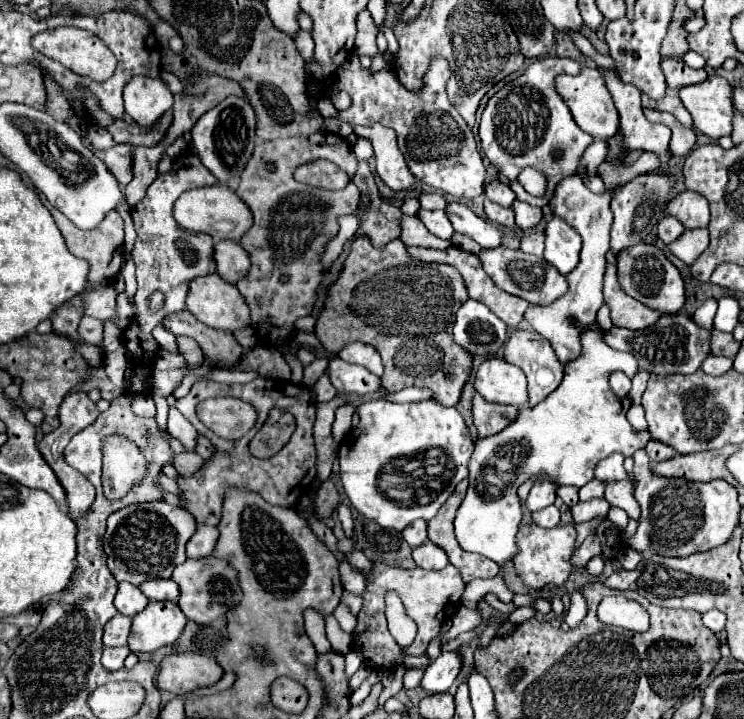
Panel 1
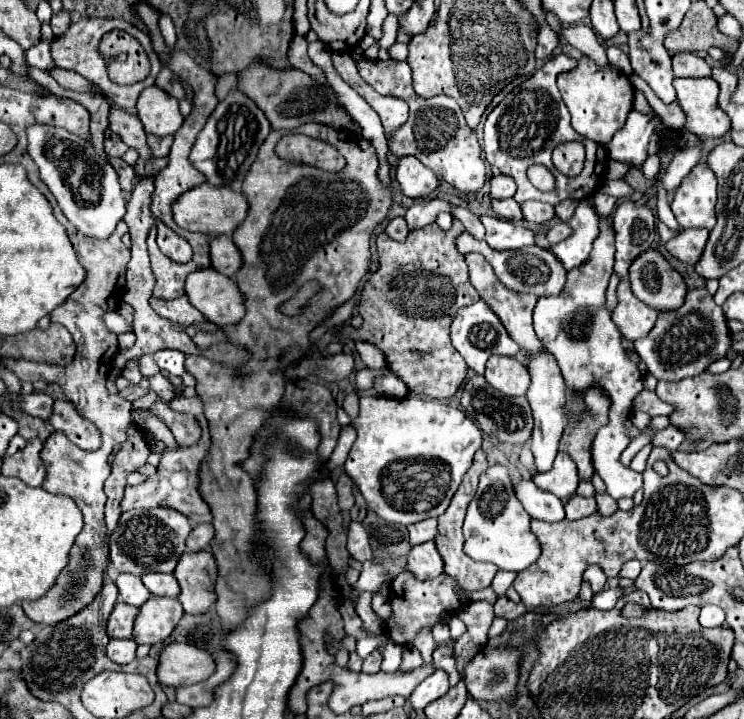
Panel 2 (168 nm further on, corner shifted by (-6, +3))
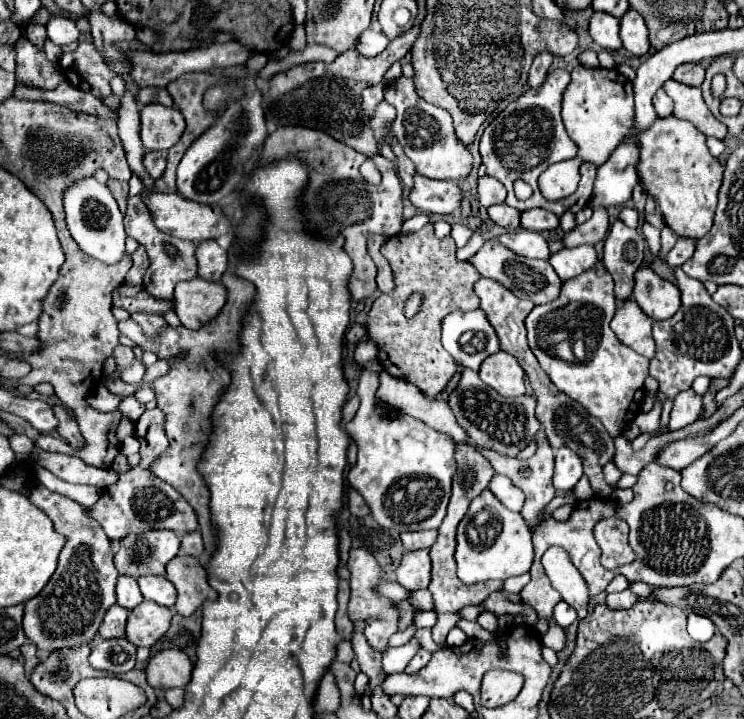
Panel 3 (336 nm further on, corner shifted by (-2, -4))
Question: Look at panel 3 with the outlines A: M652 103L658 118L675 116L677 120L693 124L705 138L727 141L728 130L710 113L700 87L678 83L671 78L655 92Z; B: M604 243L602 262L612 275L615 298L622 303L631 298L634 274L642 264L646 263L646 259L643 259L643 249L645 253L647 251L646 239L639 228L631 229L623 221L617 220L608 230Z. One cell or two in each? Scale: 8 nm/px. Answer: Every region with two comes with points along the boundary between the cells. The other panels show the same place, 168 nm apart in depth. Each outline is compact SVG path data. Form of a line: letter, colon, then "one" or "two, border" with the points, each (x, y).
A: two, border (663, 88), (672, 101), (672, 115)
B: one

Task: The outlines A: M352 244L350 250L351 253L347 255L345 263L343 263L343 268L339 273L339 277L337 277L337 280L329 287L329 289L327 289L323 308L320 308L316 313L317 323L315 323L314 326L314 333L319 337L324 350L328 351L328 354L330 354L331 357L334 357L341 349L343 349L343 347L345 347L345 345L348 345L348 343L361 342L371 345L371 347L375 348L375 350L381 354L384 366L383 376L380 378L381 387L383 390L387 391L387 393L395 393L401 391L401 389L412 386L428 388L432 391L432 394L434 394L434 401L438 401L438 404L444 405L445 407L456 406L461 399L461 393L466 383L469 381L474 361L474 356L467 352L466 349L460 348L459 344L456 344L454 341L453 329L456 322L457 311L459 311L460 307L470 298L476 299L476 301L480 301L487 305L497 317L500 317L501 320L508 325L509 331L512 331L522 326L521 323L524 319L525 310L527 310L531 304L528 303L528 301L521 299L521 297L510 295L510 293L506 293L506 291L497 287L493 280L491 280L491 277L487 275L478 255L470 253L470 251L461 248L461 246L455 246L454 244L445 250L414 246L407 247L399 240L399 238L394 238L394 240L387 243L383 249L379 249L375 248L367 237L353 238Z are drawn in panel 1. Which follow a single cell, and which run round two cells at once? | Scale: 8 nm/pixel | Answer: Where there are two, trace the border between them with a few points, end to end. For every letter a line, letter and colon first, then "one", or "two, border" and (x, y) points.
A: two, border (407, 247), (405, 250), (415, 260), (451, 264), (461, 275), (469, 298)

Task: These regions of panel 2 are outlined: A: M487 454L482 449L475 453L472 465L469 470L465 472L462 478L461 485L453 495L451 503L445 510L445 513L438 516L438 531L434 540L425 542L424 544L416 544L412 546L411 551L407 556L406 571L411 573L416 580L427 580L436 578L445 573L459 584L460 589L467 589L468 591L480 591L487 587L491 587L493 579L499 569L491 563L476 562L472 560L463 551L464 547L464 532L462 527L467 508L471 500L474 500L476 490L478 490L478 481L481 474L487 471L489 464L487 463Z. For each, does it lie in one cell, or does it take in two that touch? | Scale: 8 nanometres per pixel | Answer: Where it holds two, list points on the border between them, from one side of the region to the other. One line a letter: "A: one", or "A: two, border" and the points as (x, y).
A: two, border (434, 540), (438, 554), (442, 559), (442, 570), (444, 572)

